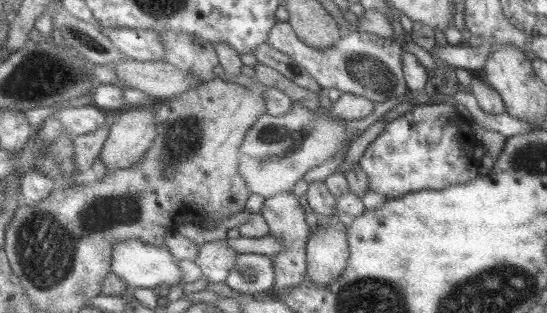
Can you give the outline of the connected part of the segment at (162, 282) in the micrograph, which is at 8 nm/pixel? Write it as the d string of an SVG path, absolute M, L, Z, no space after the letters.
M142 239L116 240L114 250L112 250L112 259L114 259L113 274L121 277L126 284L133 288L157 289L160 286L166 288L182 285L182 269L178 267L178 259L172 255L168 247L158 247L154 244L144 242Z

